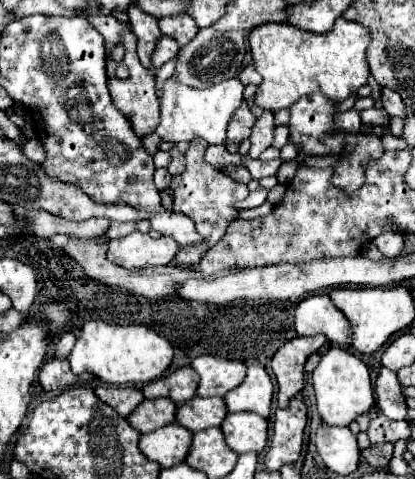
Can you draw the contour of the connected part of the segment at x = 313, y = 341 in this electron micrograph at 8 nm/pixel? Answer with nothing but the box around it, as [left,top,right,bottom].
[271,336,327,408]

